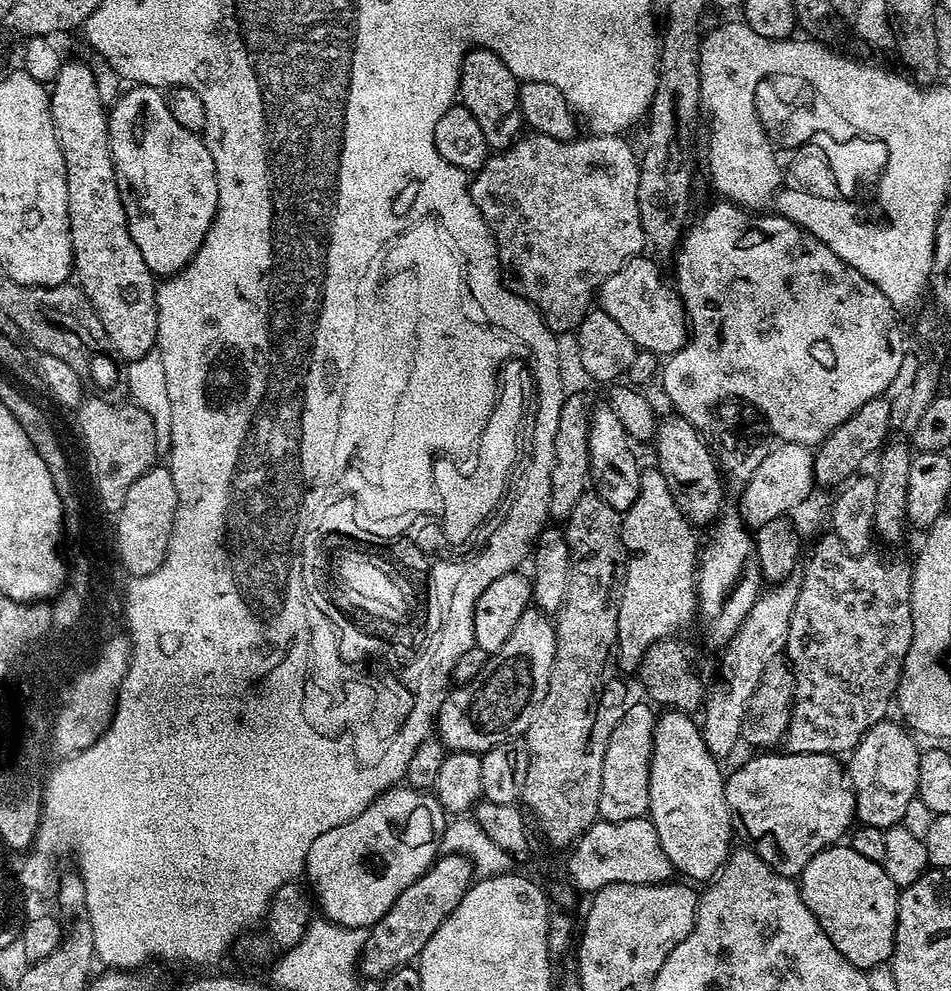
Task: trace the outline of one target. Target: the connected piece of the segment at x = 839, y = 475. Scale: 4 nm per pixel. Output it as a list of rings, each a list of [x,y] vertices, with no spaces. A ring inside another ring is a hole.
[[[875,396],[870,402],[863,404],[857,412],[850,414],[850,418],[846,418],[846,422],[839,424],[825,438],[823,444],[819,445],[814,452],[813,470],[817,485],[843,485],[857,471],[855,468],[867,456],[875,457],[879,453],[890,436],[888,427],[892,424],[892,406],[894,404],[891,399],[884,396]]]

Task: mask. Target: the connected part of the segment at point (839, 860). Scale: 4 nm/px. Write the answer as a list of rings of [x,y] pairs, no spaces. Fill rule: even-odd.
[[[849,846],[824,848],[800,871],[798,877],[800,893],[808,909],[818,918],[826,938],[834,942],[838,954],[846,958],[855,968],[869,970],[887,965],[892,959],[894,934],[896,933],[896,911],[900,905],[895,882],[886,874],[884,865],[878,861],[864,858],[862,854]]]

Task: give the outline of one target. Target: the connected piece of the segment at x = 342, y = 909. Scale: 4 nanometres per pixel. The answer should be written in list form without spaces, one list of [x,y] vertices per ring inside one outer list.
[[[393,786],[374,798],[362,814],[314,838],[308,851],[306,877],[312,883],[314,896],[316,891],[319,911],[320,908],[324,911],[323,919],[341,928],[356,928],[356,920],[360,920],[360,880],[368,880],[372,852],[400,852],[404,828],[412,828],[412,824],[438,824],[441,812],[435,795],[407,786]]]

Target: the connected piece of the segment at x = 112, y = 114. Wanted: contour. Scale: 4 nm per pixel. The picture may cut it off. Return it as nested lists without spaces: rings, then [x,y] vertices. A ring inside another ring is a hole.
[[[136,84],[108,112],[110,154],[116,167],[118,194],[126,210],[126,222],[134,246],[142,250],[148,269],[160,278],[176,275],[195,258],[208,227],[216,219],[218,178],[216,163],[210,150],[197,133],[178,126],[178,118],[170,114],[165,93],[148,84]]]

